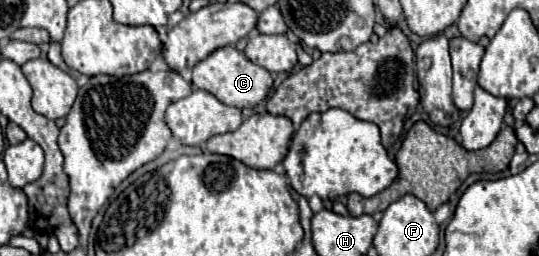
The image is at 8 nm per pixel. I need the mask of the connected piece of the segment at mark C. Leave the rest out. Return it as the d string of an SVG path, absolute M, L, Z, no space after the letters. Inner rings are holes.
M232 45L216 49L212 55L208 55L204 61L200 61L192 69L194 87L212 93L224 105L234 105L234 107L240 107L240 109L242 107L256 107L268 95L268 91L272 87L272 81L274 81L272 75L264 67L248 61L244 57L244 53L238 51Z

